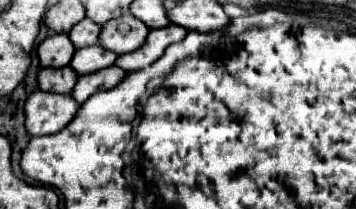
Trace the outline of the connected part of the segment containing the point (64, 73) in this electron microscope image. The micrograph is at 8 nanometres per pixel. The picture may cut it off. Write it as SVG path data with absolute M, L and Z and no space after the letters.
M70 67L40 69L38 71L38 89L50 91L50 93L70 93L72 87L76 85L76 79L78 79L78 75Z

